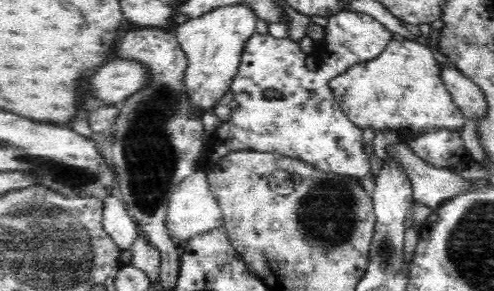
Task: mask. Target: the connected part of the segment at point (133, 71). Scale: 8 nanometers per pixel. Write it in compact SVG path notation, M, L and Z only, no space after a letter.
M114 59L102 65L90 77L90 93L92 97L110 105L141 90L148 80L148 70L145 65L127 59Z

